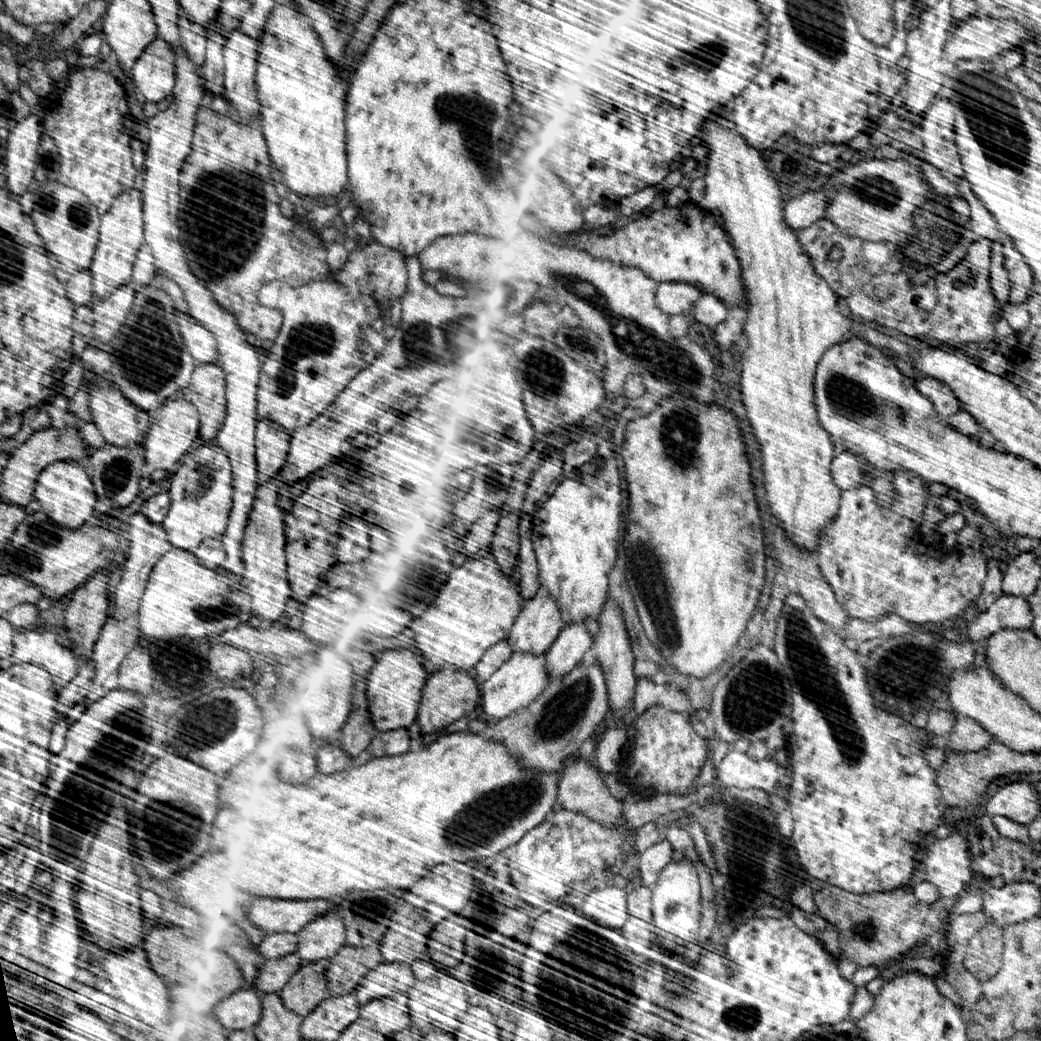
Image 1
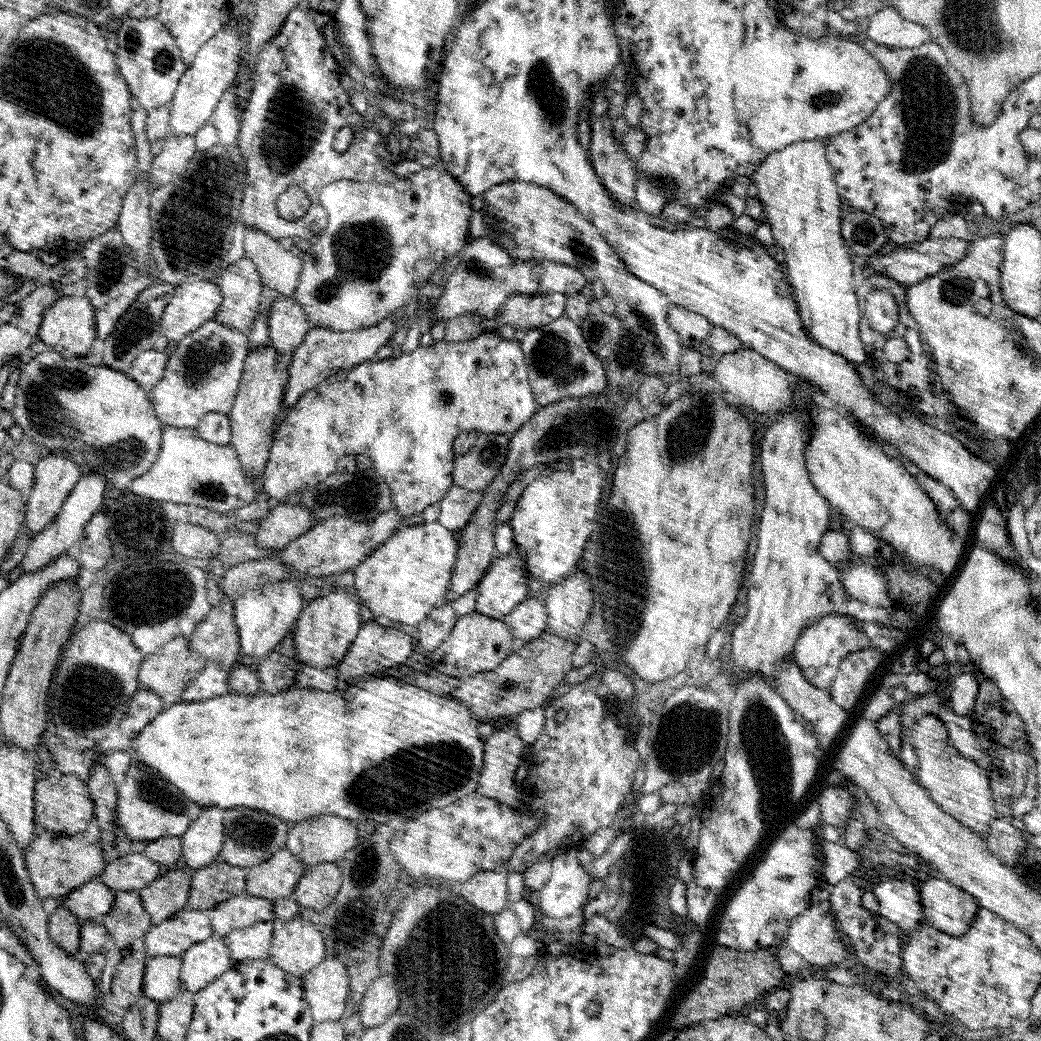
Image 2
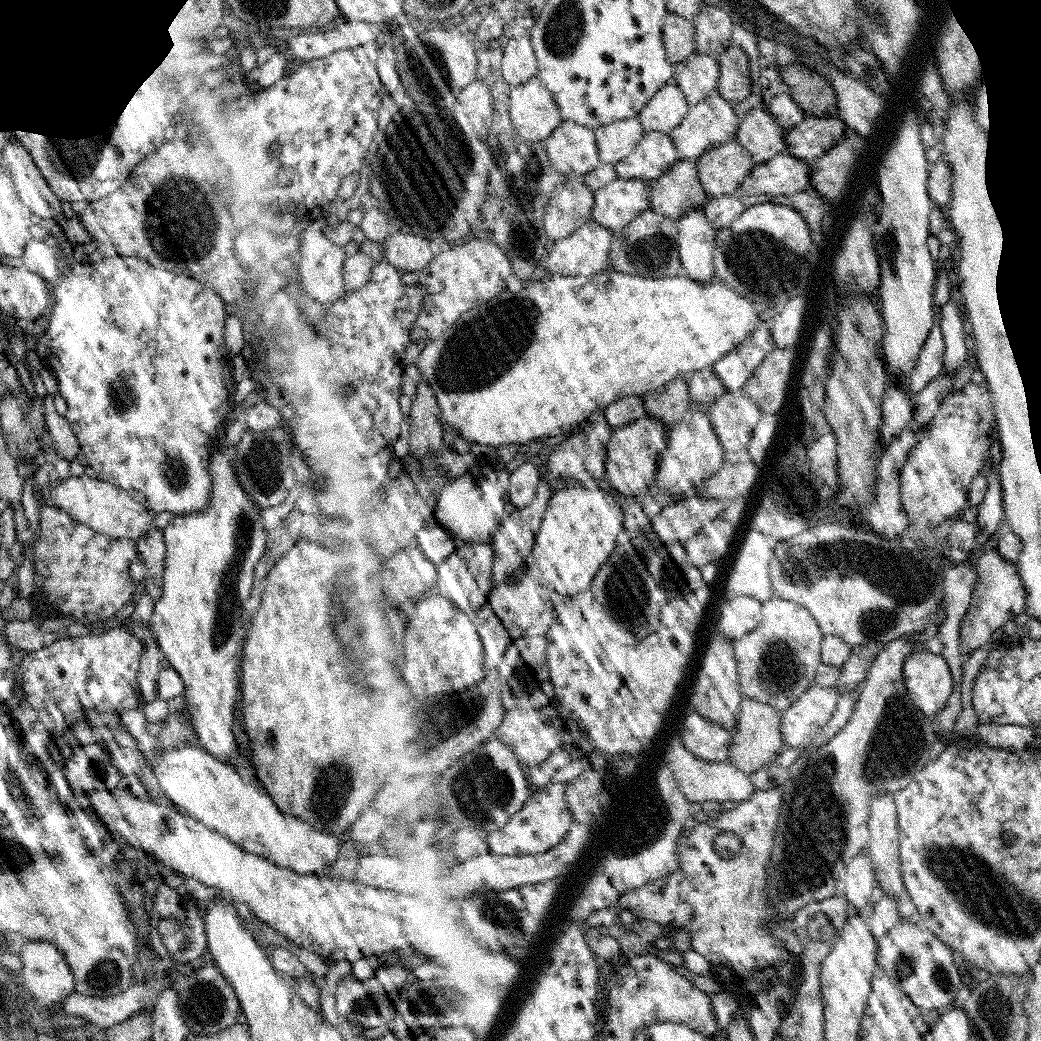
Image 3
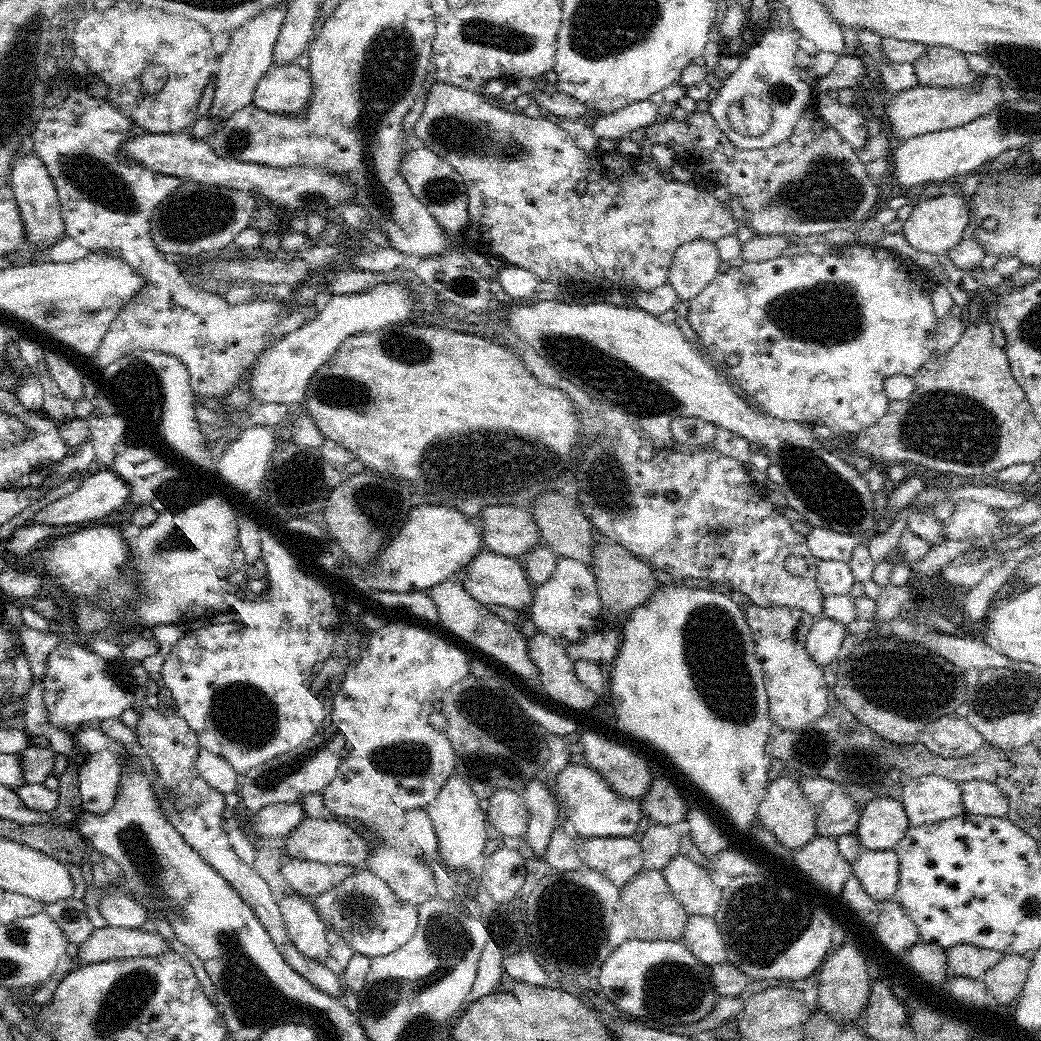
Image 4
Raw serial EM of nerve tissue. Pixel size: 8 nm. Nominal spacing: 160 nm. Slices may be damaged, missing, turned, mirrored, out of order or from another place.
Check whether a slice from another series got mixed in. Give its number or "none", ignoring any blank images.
none

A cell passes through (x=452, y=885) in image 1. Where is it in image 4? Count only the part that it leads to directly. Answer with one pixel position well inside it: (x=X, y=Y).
(x=783, y=810)

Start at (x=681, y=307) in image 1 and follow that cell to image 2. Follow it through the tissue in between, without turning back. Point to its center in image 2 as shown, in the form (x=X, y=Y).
(x=692, y=329)

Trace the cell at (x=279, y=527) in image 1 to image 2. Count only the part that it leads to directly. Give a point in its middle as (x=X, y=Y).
(x=264, y=374)

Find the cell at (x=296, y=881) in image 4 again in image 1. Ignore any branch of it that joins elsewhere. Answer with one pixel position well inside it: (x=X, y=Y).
(x=207, y=392)

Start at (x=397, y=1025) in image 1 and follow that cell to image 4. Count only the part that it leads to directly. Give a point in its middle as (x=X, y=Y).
(x=879, y=870)

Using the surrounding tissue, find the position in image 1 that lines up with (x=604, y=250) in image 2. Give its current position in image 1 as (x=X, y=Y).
(x=552, y=250)

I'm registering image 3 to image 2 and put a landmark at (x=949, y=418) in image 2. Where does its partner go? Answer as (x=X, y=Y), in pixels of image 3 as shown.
(x=81, y=842)

